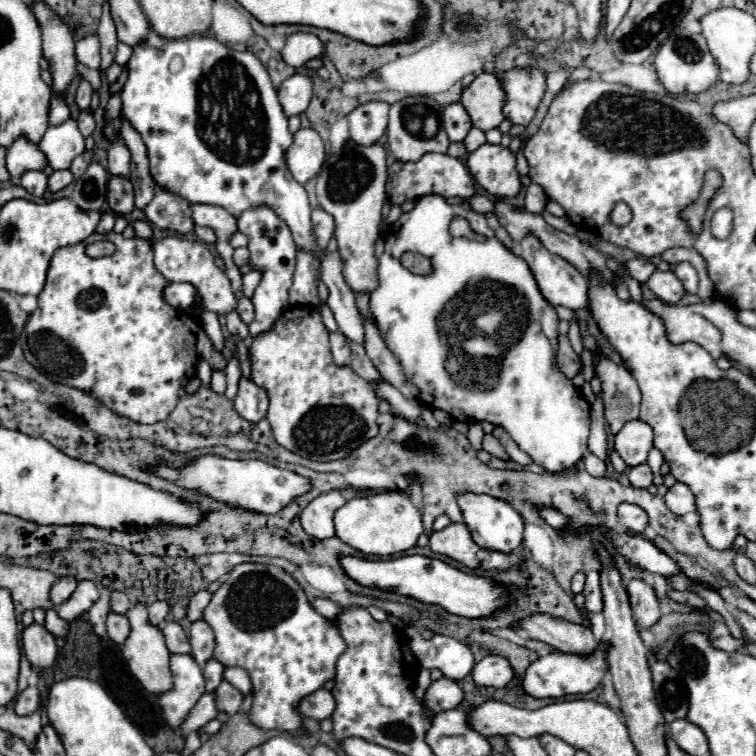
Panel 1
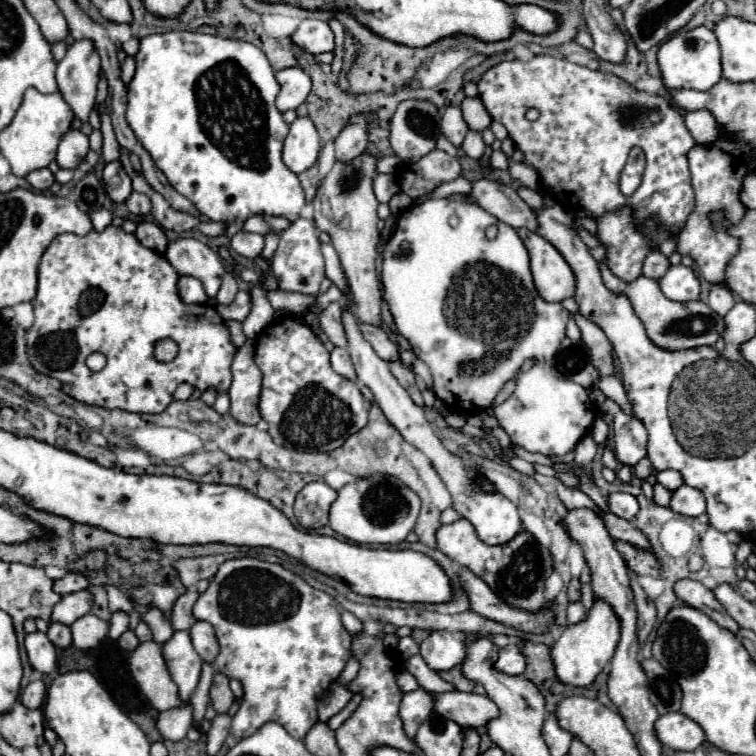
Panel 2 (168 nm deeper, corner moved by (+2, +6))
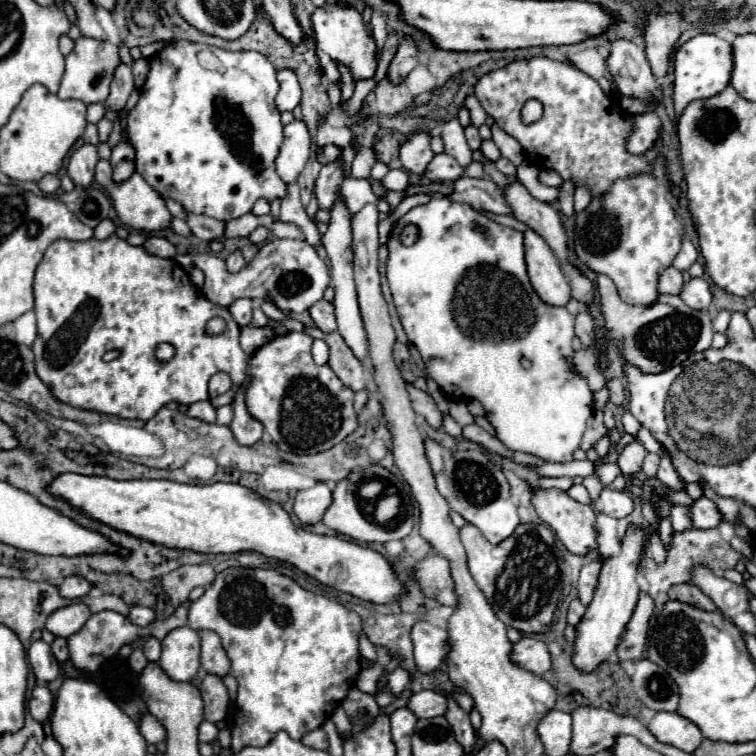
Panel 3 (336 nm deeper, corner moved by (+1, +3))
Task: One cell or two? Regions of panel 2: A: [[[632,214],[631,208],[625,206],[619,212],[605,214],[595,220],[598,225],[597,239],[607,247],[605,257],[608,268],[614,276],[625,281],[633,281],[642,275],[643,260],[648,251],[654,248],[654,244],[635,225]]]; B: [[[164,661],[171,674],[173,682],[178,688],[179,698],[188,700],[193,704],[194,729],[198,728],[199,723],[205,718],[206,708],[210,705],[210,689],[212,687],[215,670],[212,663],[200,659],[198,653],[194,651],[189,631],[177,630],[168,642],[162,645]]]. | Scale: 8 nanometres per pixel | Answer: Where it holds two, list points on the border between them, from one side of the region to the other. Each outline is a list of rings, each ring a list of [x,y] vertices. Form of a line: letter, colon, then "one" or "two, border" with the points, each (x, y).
A: one
B: two, border (203, 663), (197, 684), (188, 700)

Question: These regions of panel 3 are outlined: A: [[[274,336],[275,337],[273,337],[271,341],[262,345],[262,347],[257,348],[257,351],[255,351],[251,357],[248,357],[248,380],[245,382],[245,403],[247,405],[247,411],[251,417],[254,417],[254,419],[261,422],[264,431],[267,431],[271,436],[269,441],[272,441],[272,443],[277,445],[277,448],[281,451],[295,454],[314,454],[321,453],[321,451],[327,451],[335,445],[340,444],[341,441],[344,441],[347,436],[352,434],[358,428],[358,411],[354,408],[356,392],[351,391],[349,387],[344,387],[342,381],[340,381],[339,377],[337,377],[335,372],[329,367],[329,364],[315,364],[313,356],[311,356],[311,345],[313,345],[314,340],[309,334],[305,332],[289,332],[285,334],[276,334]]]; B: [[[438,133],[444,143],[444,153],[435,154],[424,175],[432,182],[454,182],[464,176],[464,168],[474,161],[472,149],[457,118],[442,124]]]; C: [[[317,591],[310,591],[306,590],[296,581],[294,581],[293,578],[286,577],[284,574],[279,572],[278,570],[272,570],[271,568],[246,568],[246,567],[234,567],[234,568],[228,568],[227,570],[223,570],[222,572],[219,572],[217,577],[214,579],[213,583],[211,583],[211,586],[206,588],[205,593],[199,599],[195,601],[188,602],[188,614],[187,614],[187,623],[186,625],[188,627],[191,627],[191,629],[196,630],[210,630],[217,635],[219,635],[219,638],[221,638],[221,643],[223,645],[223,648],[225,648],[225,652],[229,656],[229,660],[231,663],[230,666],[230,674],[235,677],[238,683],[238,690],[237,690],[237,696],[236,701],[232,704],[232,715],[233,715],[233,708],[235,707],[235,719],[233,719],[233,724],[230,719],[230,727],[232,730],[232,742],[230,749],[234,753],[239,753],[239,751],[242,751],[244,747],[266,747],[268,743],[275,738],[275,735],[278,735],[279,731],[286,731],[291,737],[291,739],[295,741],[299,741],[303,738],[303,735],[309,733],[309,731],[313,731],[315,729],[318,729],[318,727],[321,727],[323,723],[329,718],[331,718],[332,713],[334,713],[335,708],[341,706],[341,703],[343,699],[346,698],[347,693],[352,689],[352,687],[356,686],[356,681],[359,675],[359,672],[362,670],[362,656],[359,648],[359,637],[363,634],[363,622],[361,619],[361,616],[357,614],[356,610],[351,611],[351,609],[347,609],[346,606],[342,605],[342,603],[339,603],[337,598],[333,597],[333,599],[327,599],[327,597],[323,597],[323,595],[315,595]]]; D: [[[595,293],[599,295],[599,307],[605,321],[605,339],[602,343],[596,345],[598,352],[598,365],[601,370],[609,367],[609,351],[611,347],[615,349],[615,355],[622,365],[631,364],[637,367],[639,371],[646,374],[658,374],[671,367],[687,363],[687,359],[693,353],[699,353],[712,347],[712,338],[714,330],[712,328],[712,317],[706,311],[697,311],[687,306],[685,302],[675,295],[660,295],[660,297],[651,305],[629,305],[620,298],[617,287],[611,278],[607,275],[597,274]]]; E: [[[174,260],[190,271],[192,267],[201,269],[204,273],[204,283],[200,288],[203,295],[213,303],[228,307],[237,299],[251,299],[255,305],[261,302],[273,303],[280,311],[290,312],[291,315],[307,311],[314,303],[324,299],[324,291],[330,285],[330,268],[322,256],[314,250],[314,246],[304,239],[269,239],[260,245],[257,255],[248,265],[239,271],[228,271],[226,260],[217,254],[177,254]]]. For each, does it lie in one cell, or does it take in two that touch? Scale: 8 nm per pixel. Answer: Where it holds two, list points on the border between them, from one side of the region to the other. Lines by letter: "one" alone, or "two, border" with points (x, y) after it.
A: one
B: two, border (444, 153), (450, 154), (464, 167)
C: one
D: one
E: one

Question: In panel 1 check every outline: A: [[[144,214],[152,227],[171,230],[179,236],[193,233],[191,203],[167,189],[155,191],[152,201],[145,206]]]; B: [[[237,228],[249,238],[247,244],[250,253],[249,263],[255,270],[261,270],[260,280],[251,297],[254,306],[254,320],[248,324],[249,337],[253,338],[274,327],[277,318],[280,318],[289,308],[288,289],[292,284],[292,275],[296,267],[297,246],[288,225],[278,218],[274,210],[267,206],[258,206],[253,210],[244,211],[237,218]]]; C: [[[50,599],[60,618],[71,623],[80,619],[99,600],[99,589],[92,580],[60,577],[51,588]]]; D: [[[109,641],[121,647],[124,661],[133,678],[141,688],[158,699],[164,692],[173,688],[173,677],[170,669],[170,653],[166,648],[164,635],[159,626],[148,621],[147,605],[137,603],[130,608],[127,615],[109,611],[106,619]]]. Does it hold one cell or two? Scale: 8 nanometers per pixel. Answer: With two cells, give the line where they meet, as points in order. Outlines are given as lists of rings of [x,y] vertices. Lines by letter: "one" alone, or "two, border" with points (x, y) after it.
A: one
B: one
C: two, border (79, 581), (71, 595), (65, 601), (55, 606)
D: two, border (127, 615), (128, 624), (131, 629), (120, 646)

